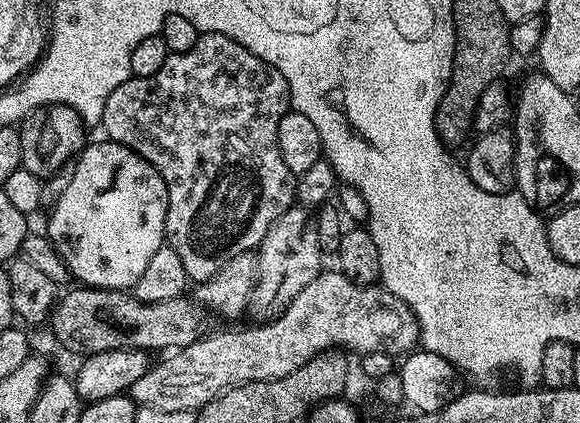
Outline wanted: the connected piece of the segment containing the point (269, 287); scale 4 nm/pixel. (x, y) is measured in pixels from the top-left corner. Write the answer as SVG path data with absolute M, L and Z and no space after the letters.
M301 205L290 206L265 232L261 244L257 247L259 276L251 290L249 299L249 314L255 320L270 320L287 306L301 288L313 284L313 280L324 269L325 255L317 240L317 224L315 214L308 207Z

